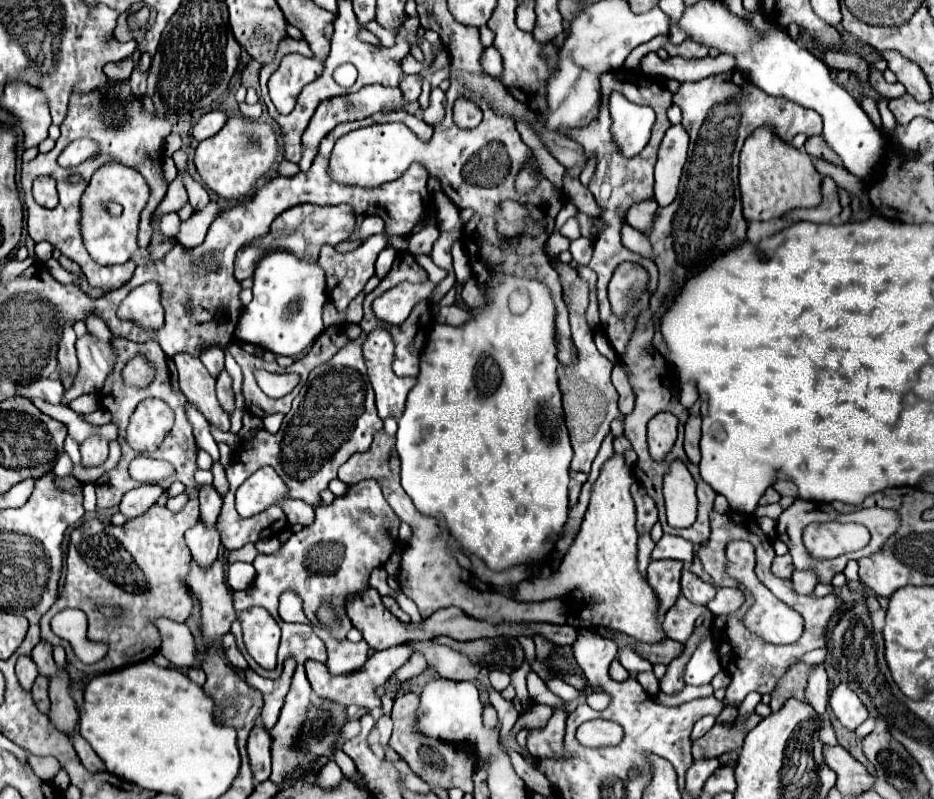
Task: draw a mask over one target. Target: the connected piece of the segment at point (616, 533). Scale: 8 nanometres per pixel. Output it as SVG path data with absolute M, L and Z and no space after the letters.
M614 455L608 459L592 487L590 505L584 515L580 533L562 559L558 571L546 579L520 581L512 595L514 601L546 601L568 595L572 591L580 591L586 597L586 603L590 603L577 615L567 619L569 625L610 627L642 643L664 641L666 635L658 617L658 595L654 595L654 589L650 589L650 583L638 571L636 509L630 497L632 483L634 475L632 469L624 463L624 457Z

